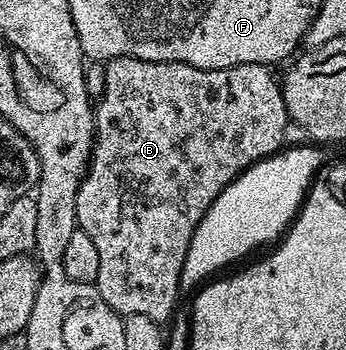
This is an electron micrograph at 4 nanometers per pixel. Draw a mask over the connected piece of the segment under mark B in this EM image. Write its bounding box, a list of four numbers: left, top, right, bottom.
[75,56,291,324]

